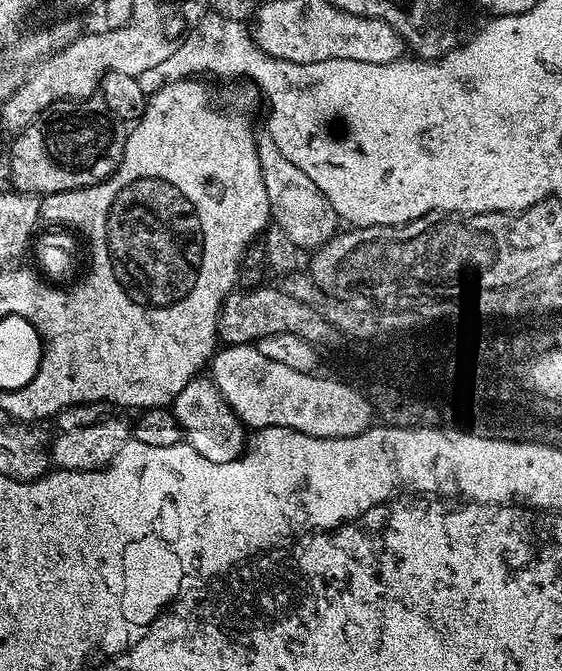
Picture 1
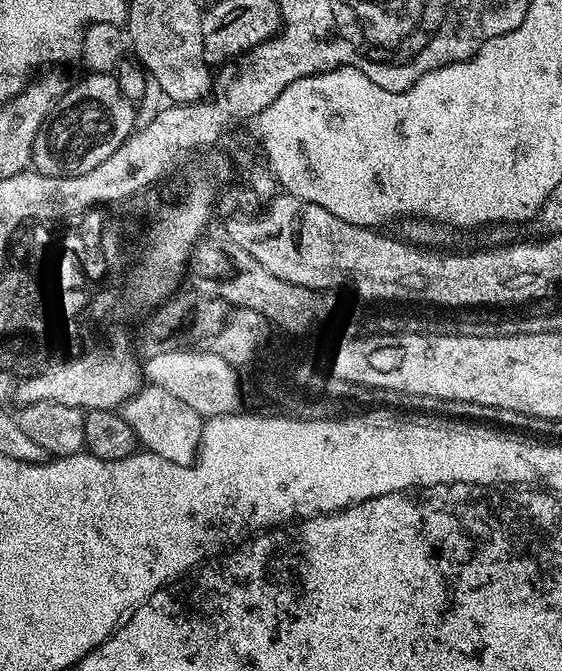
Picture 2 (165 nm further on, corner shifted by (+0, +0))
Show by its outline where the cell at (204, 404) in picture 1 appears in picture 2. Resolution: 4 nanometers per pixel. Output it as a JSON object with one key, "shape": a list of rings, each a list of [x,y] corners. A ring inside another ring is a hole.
{"shape":[[[153,386],[143,387],[122,405],[122,415],[126,422],[130,422],[130,430],[134,430],[141,449],[154,453],[158,458],[166,458],[166,462],[191,464],[195,461],[200,450],[205,417],[200,416],[193,407],[186,406],[174,394]]]}

